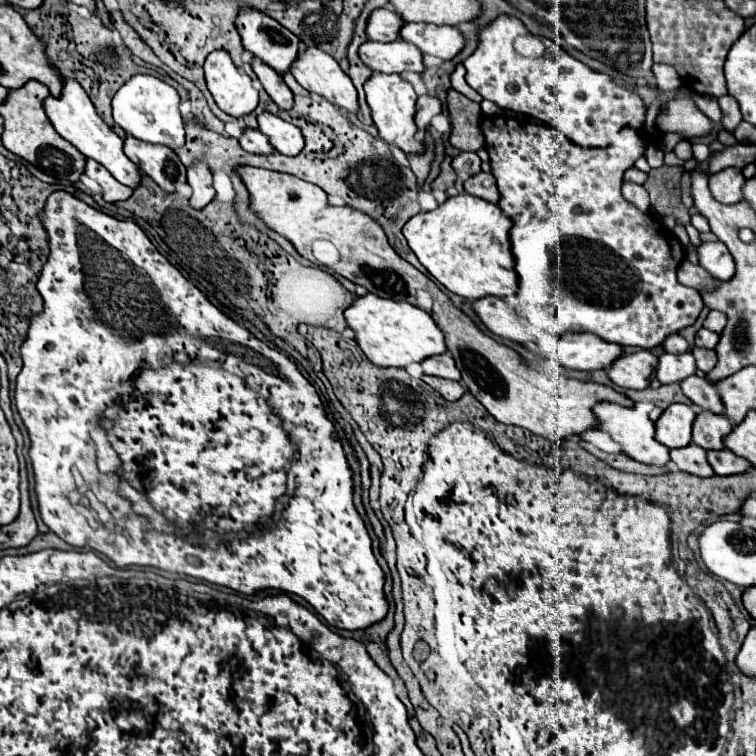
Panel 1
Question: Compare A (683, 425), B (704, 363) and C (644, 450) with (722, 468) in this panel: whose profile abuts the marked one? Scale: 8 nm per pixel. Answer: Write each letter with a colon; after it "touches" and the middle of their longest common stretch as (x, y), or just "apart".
A: apart
B: apart
C: apart

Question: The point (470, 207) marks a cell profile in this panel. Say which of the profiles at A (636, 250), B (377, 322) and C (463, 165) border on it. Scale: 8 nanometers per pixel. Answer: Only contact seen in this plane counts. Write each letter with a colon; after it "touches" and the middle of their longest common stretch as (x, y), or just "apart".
A: touches (511, 249)
B: apart
C: apart

